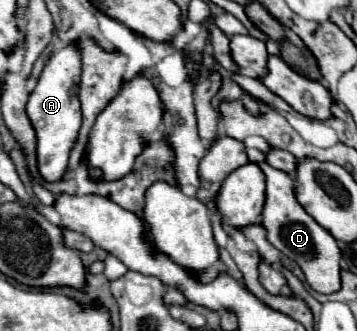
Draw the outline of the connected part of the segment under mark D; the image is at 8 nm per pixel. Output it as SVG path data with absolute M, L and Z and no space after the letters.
M258 163L266 177L266 203L262 209L262 227L268 233L268 241L284 253L288 259L300 265L306 275L308 285L318 293L334 293L340 289L340 247L326 229L322 229L304 209L294 201L294 183L292 177L280 169Z

